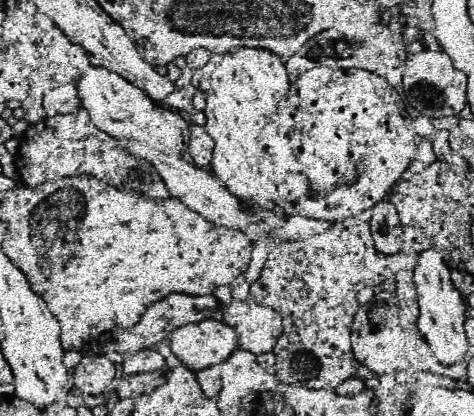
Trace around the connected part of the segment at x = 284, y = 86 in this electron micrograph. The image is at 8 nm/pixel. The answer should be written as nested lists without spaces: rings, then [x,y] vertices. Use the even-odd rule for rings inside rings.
[[[236,49],[222,57],[222,63],[212,73],[212,85],[208,89],[206,133],[214,139],[214,159],[212,169],[216,179],[236,195],[242,203],[254,201],[260,191],[258,175],[258,147],[260,133],[274,113],[280,99],[286,95],[290,79],[282,61],[264,49]]]

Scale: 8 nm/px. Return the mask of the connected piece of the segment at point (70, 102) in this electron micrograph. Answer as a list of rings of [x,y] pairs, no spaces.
[[[68,83],[68,85],[56,85],[52,89],[46,91],[42,107],[44,107],[44,115],[52,117],[52,115],[60,115],[60,113],[70,113],[74,109],[78,109],[78,97],[76,97],[76,85]]]

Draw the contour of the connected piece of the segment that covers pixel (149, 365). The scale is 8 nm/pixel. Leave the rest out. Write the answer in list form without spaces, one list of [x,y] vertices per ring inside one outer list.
[[[142,349],[138,353],[132,353],[124,359],[122,371],[124,373],[140,373],[140,371],[160,371],[164,365],[164,359],[160,353],[152,349]]]

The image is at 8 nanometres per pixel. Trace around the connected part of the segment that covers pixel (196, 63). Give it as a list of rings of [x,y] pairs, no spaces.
[[[196,49],[196,51],[192,51],[192,53],[186,57],[186,63],[188,63],[190,69],[200,69],[200,67],[204,67],[204,65],[208,63],[208,59],[210,59],[210,51],[206,51],[206,49]]]

